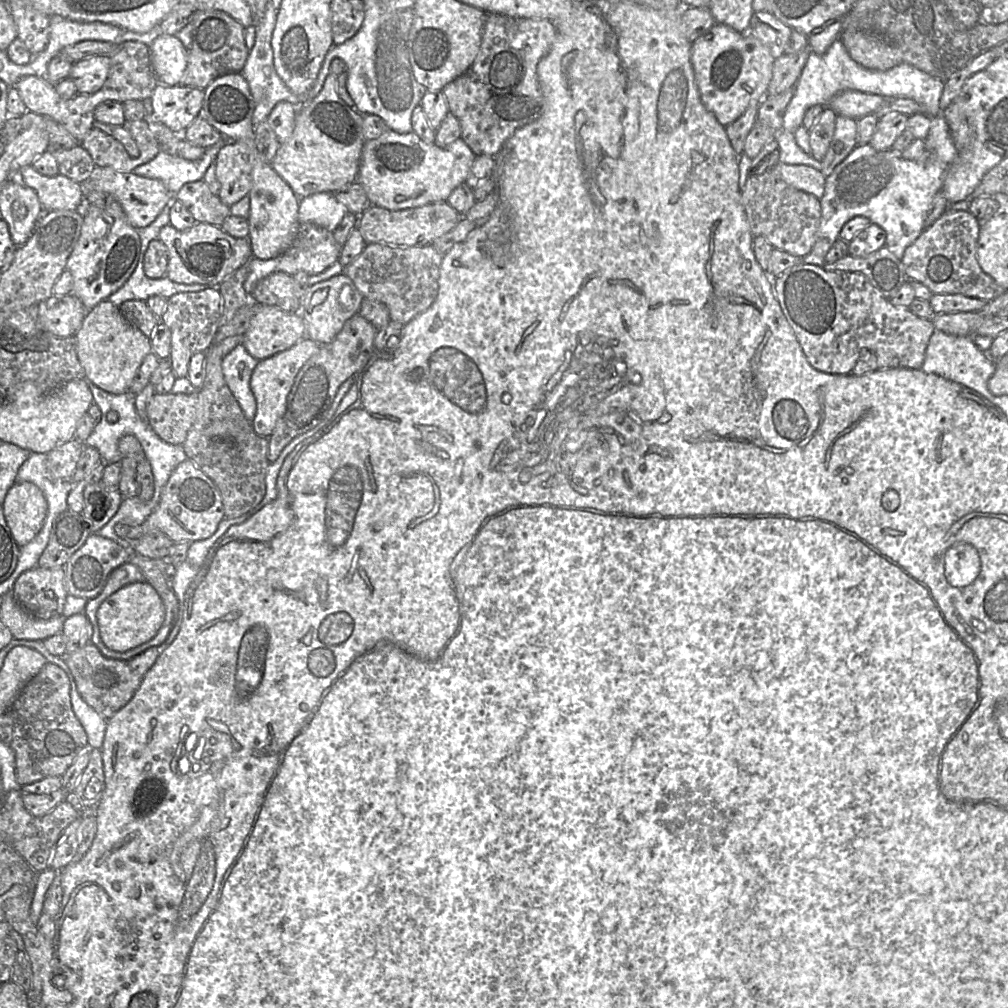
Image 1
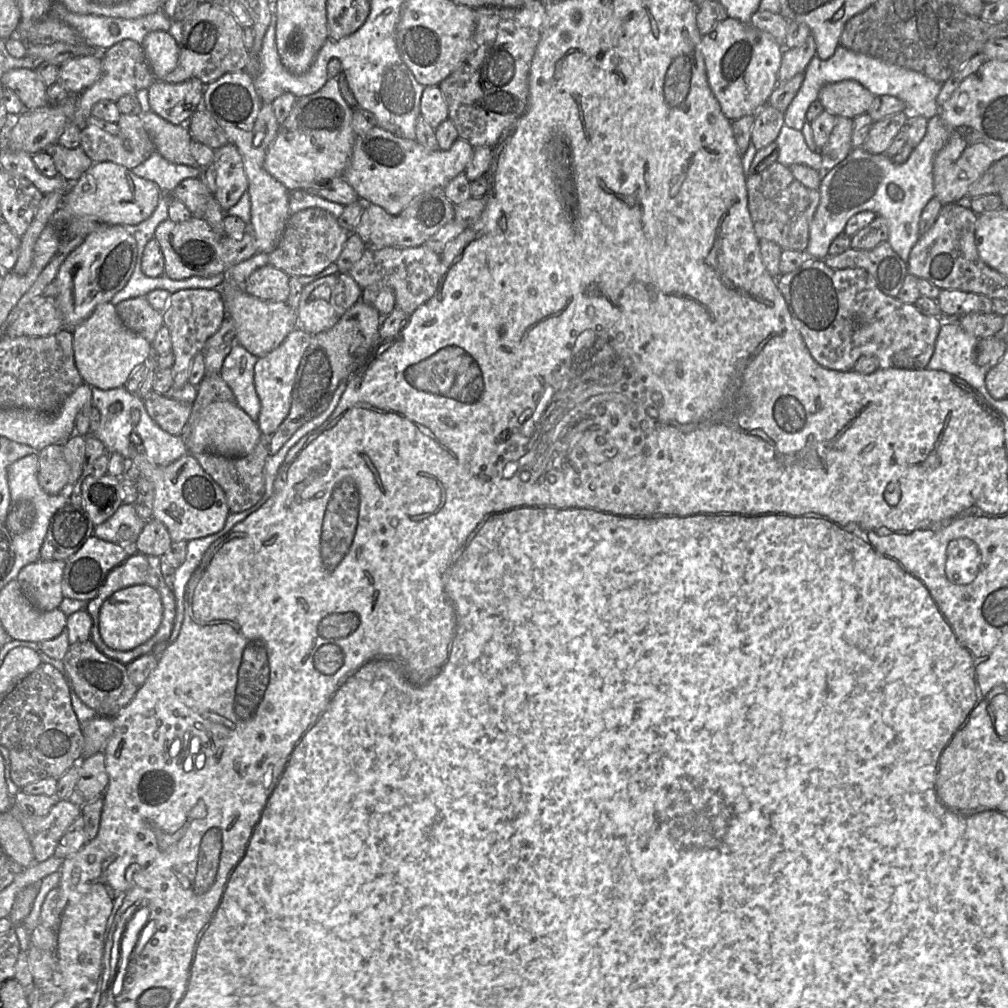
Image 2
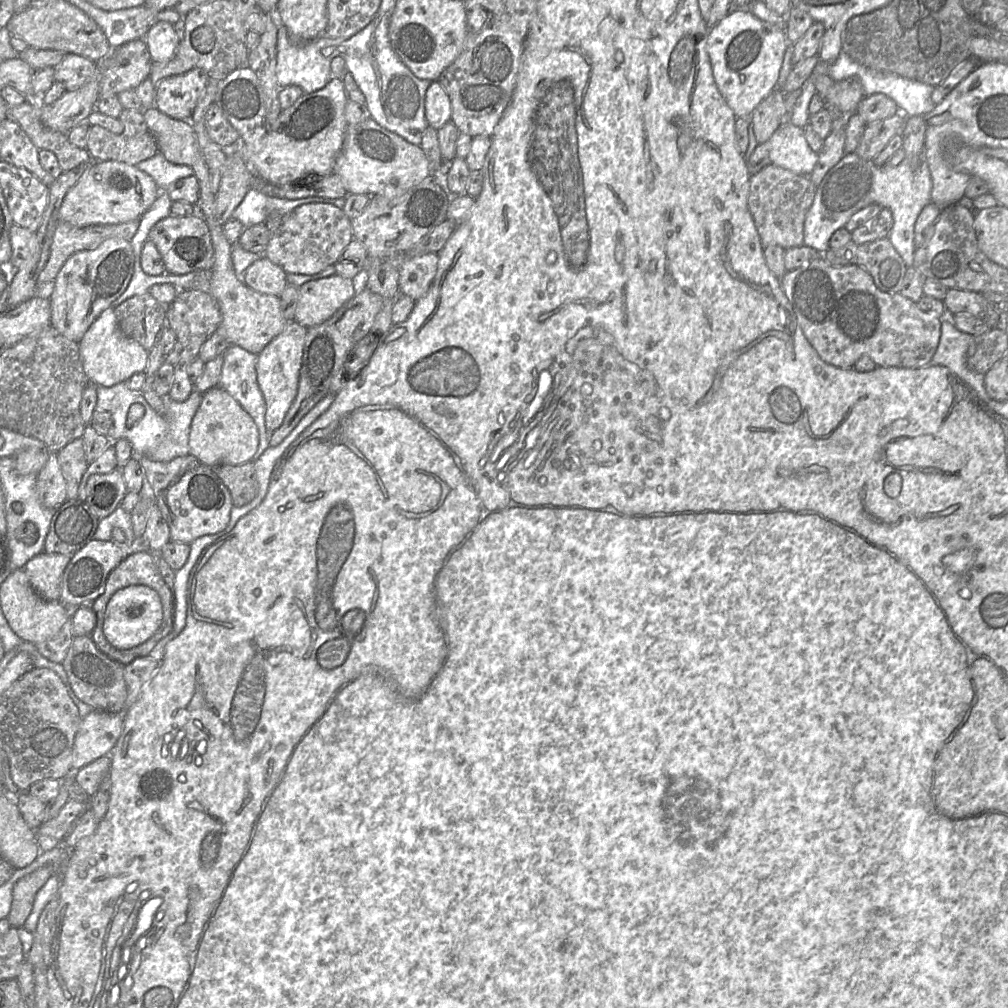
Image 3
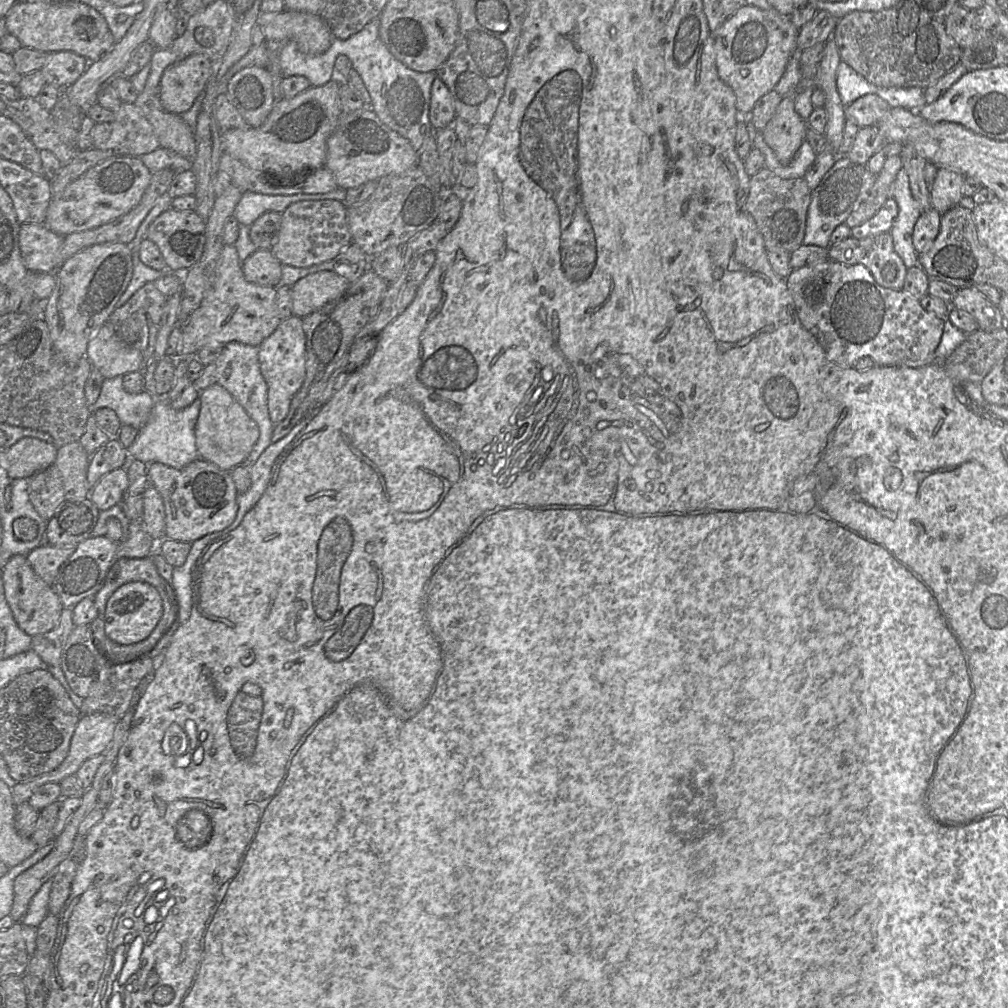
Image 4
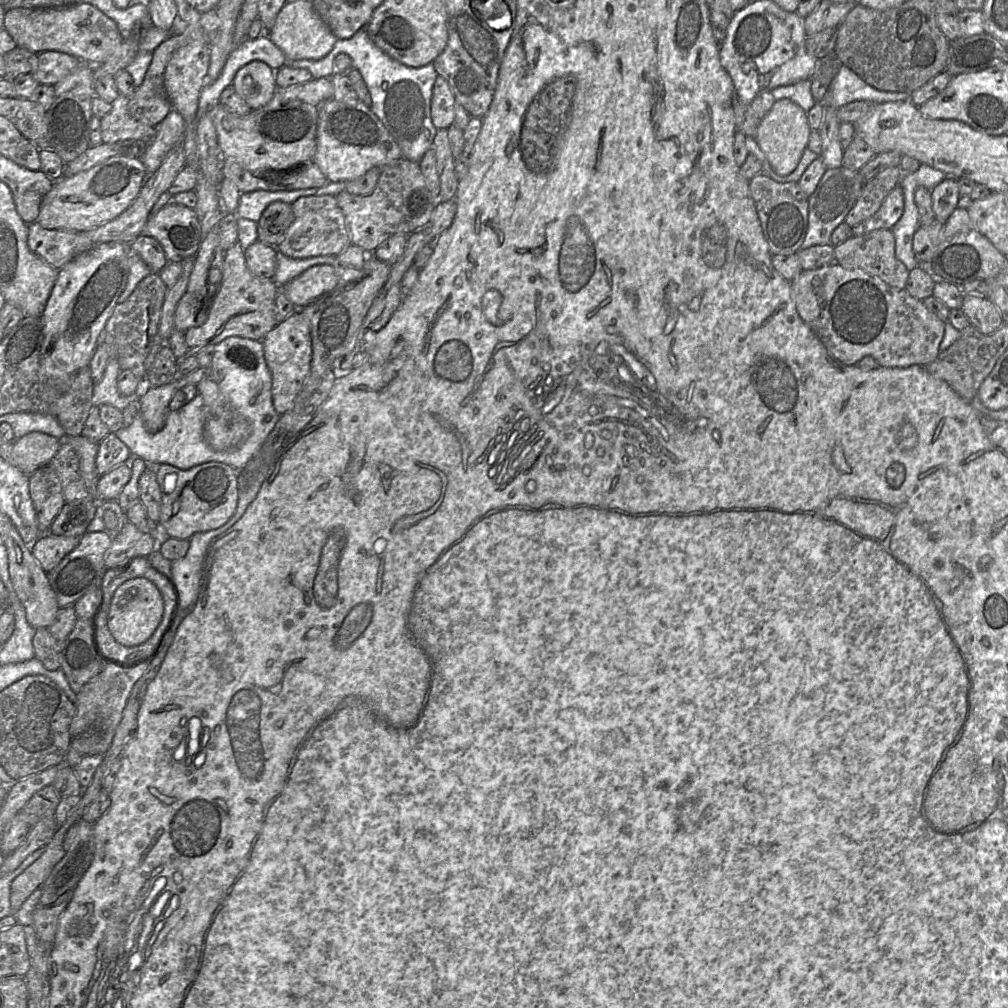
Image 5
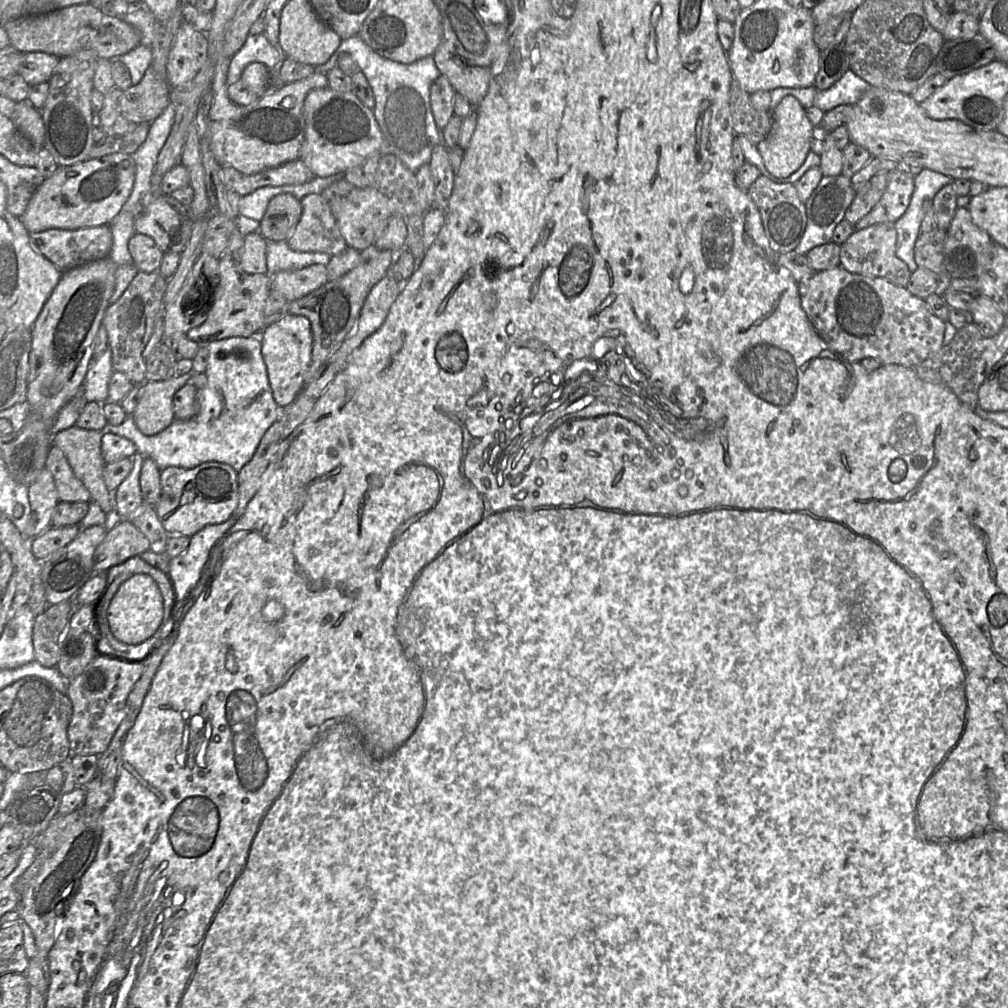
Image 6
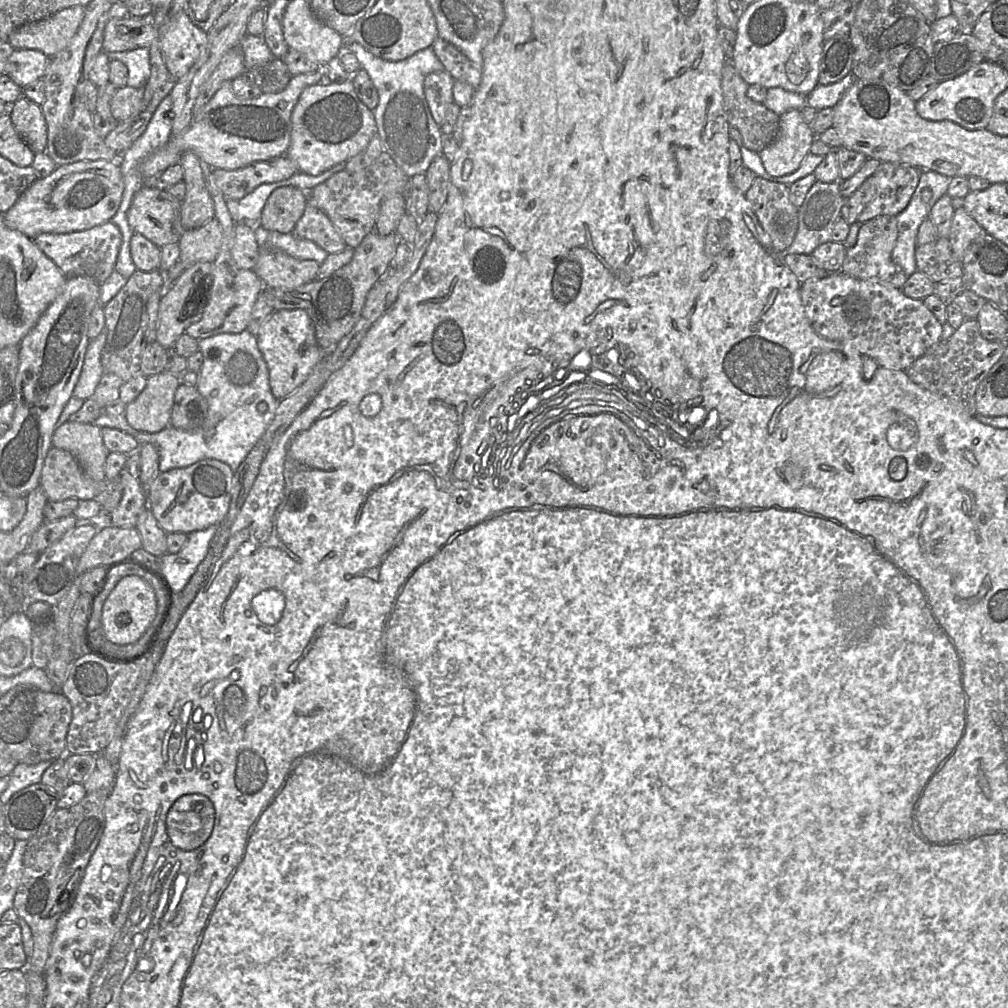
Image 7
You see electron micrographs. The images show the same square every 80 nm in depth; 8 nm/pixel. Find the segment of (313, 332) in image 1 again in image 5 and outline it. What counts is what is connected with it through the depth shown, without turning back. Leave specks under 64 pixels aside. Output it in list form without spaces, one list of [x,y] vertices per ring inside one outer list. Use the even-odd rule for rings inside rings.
[[[315,265],[280,287],[296,309],[303,308],[315,298],[334,290],[340,282],[332,265]]]

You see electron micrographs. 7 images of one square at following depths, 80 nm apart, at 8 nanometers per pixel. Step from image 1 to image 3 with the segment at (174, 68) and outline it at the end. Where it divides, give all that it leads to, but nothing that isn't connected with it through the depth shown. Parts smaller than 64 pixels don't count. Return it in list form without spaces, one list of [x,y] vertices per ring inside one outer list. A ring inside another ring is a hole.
[[[157,21],[148,30],[144,41],[152,62],[168,62],[179,46],[174,27],[167,21]]]

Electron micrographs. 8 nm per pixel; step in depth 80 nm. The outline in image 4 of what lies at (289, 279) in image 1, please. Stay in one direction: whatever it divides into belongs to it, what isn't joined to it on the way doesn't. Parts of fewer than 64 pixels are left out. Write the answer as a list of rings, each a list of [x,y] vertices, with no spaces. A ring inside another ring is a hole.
[[[257,249],[242,263],[247,281],[259,286],[278,287],[282,276],[282,264],[270,249]]]

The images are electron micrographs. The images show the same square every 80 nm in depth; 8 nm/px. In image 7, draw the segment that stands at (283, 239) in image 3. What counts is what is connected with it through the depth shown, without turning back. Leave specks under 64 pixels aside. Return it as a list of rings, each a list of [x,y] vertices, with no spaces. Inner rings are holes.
[[[310,201],[292,232],[296,237],[314,242],[331,253],[344,250],[347,245],[328,216]]]

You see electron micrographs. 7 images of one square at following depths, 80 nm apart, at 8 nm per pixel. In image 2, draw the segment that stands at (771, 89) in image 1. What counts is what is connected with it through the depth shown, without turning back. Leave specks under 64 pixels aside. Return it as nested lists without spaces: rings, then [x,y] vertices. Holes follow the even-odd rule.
[[[812,34],[800,46],[784,49],[778,71],[778,83],[785,83],[803,72],[815,54],[816,45]]]

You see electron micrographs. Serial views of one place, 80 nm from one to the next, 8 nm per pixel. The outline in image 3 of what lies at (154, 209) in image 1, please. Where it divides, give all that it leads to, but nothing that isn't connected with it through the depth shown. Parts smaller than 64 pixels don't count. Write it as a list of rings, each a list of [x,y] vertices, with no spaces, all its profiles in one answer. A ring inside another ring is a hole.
[[[107,160],[93,161],[65,195],[59,221],[74,226],[112,225],[140,219],[161,193],[156,182],[136,166]]]

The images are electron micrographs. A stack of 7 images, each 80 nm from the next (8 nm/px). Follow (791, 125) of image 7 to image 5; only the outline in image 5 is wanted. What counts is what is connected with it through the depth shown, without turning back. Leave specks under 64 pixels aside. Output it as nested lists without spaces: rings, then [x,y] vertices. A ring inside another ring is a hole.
[[[783,98],[776,100],[770,111],[761,119],[756,141],[776,174],[787,176],[798,166],[812,131],[807,117],[807,113],[798,104]]]

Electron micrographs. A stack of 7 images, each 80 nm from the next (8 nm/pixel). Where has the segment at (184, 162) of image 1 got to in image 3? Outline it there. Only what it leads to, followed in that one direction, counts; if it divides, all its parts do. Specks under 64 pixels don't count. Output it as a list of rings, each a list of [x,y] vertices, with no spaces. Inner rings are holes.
[[[159,151],[153,157],[138,163],[136,167],[148,174],[156,182],[161,192],[167,192],[177,180],[194,175],[191,167],[173,164]]]

